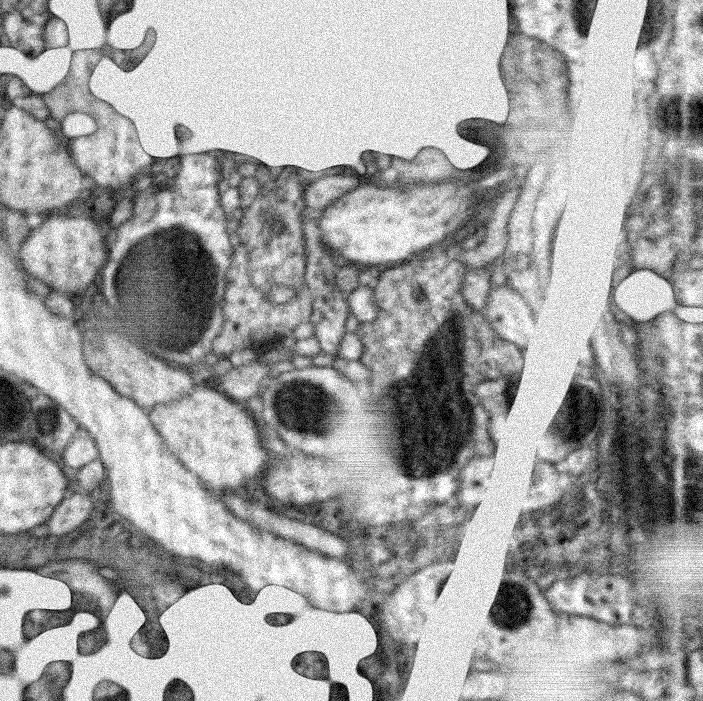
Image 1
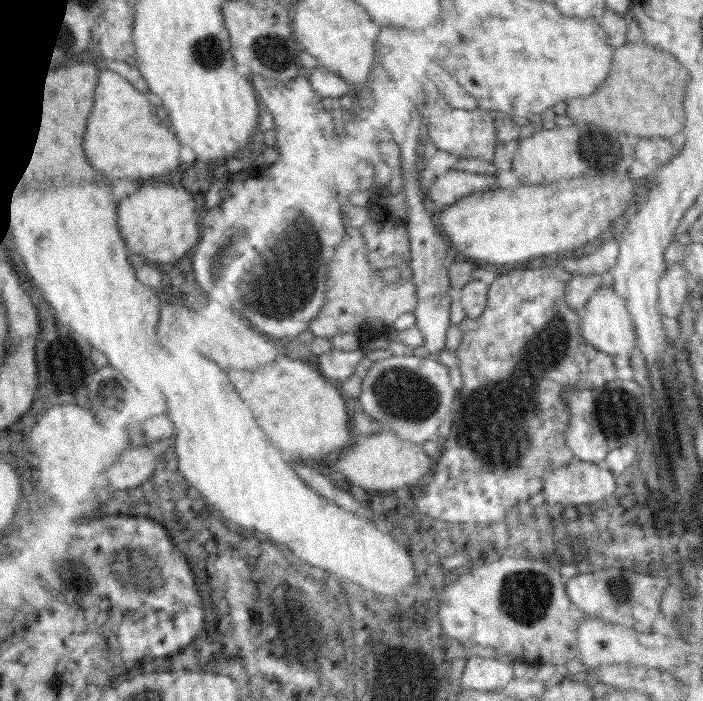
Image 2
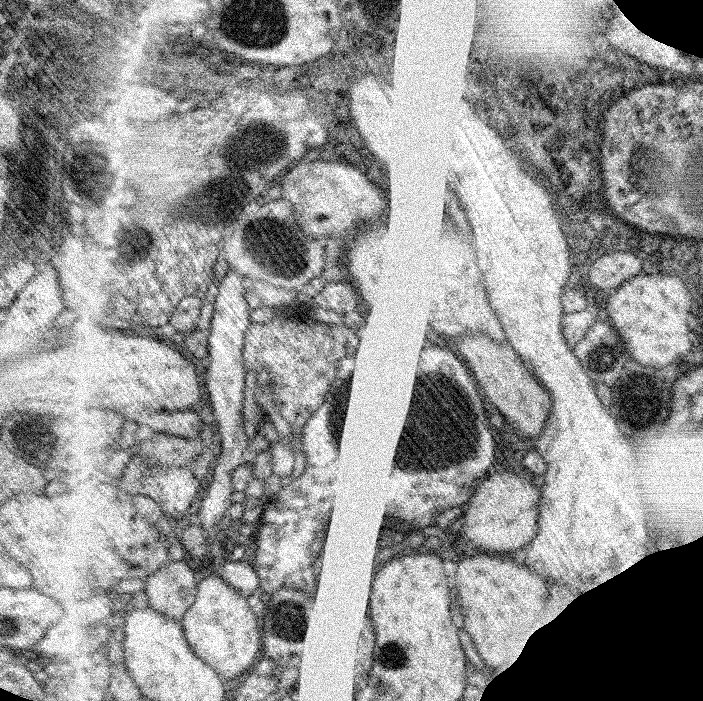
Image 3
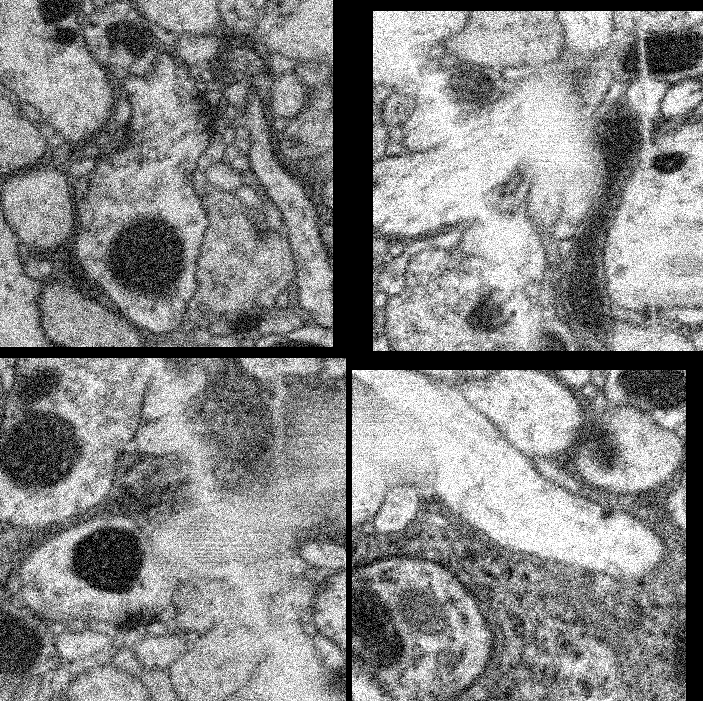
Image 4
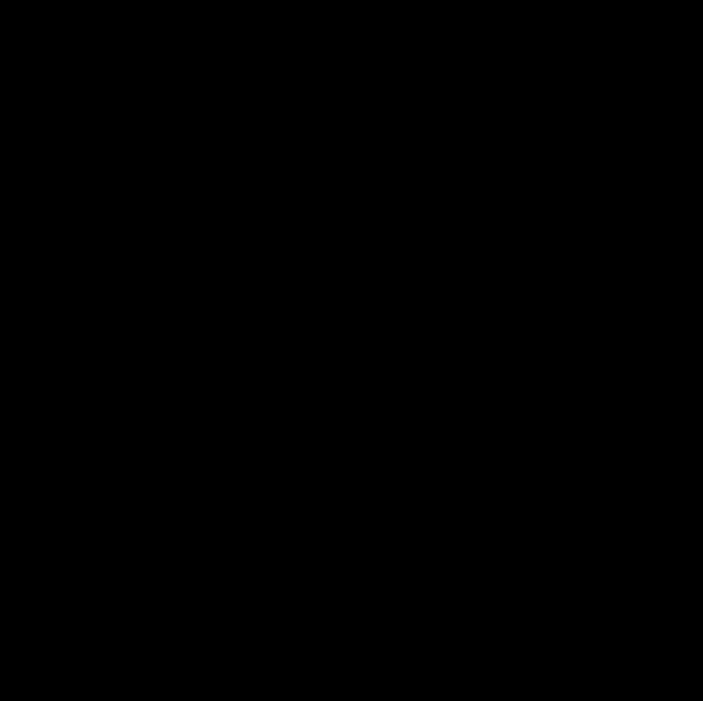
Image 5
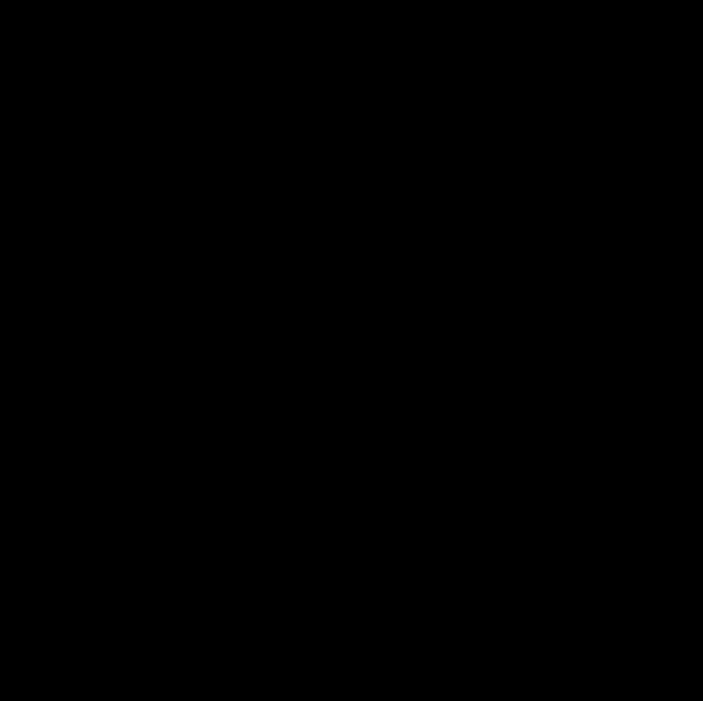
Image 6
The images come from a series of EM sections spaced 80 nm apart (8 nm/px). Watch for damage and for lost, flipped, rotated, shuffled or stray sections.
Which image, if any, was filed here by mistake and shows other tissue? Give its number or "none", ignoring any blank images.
none

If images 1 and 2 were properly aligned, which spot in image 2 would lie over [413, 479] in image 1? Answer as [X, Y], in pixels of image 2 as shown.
[489, 475]

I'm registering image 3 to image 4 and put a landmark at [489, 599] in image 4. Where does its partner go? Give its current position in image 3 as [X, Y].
[587, 150]

